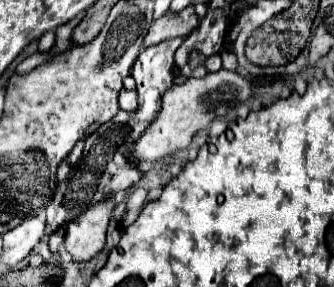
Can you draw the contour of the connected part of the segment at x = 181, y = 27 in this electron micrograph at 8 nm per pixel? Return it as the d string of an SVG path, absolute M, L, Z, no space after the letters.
M186 6L182 12L178 14L172 14L172 12L166 12L162 18L158 18L146 38L144 38L144 46L152 46L152 44L160 44L164 40L170 40L170 38L186 38L190 36L196 28L200 26L200 18L196 16L194 12L194 6Z

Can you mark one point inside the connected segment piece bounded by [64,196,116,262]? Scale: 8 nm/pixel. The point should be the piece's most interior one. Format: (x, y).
(85, 235)

